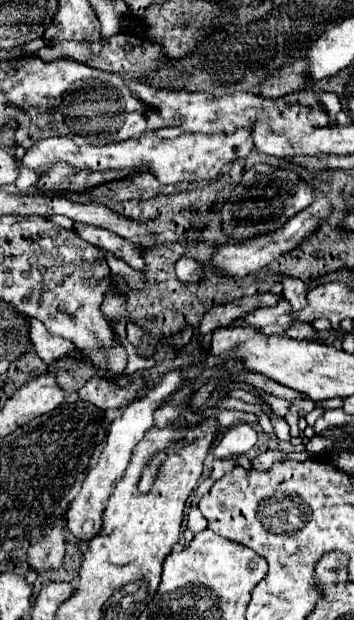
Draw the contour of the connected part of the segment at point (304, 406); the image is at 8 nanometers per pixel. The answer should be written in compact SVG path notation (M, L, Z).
M306 398L306 400L302 400L302 402L290 406L290 410L288 410L288 414L286 414L284 420L290 424L292 436L296 436L296 434L300 432L300 430L298 430L298 420L300 420L300 418L306 418L306 414L310 414L314 408L316 408L316 402L310 400L310 398Z

